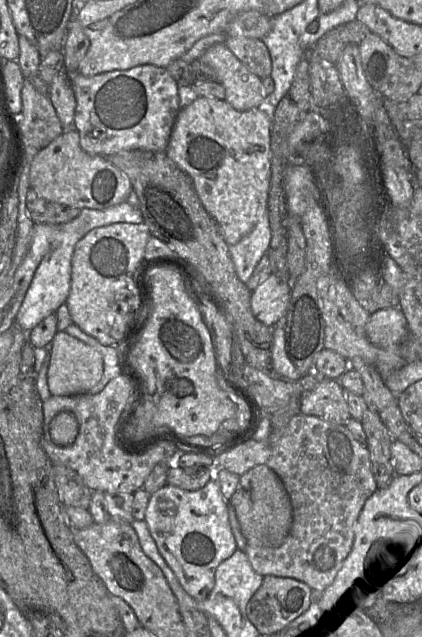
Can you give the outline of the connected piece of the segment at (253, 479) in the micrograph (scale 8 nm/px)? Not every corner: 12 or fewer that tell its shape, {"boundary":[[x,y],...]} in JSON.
{"boundary":[[256,465],[229,499],[247,544],[277,547],[292,526],[280,477]]}

